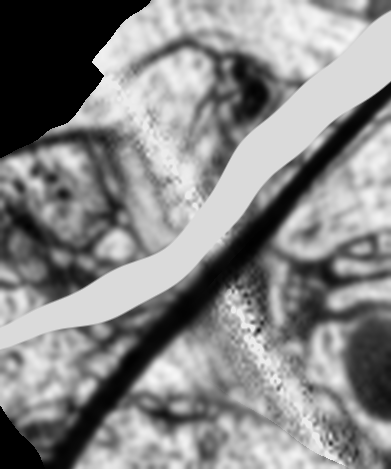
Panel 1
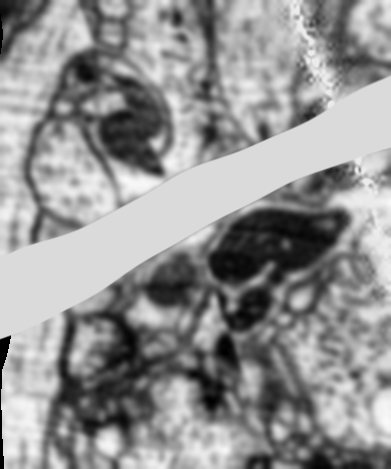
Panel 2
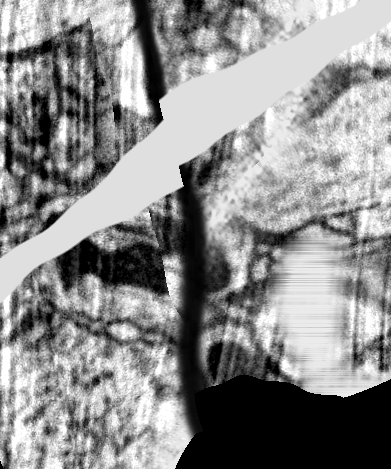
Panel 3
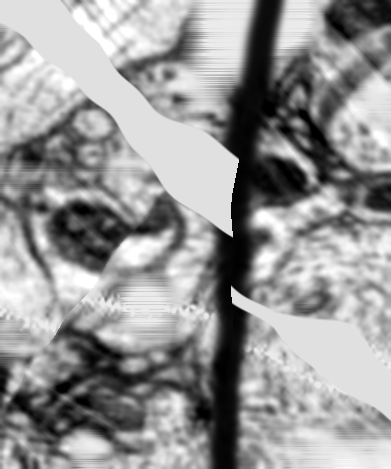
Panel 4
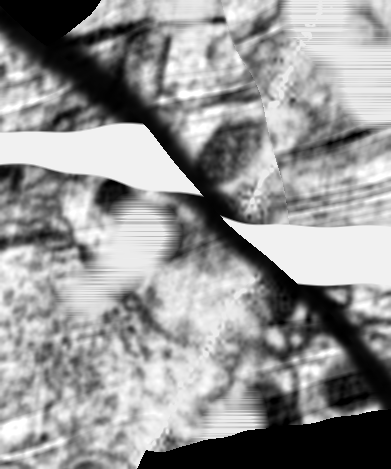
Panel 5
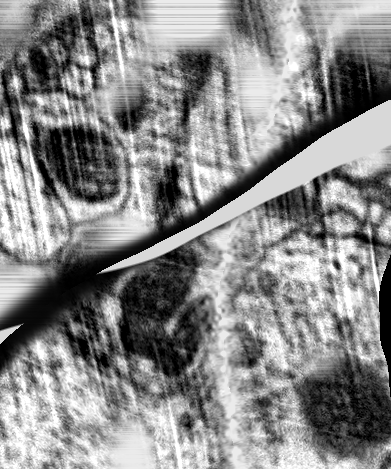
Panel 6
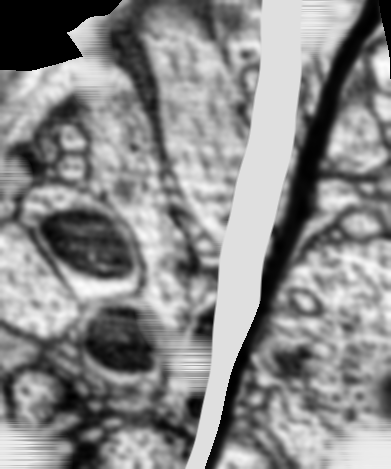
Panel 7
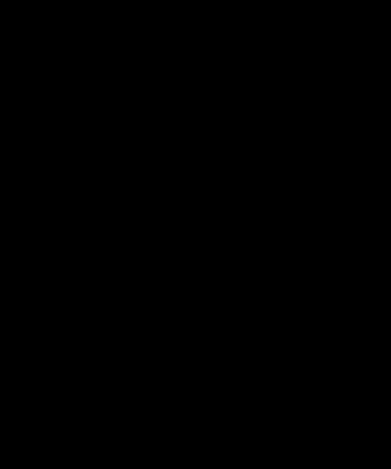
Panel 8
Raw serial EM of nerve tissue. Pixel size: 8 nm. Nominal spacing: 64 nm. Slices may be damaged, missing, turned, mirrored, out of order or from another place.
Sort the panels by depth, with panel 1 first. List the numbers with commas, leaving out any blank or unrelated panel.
1, 5, 3, 4, 2, 7, 6

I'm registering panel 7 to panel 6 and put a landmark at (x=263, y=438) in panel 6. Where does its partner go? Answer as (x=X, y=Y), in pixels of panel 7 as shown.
(x=331, y=441)

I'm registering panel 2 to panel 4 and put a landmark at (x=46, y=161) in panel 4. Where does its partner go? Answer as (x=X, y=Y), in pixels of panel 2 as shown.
(x=98, y=78)

